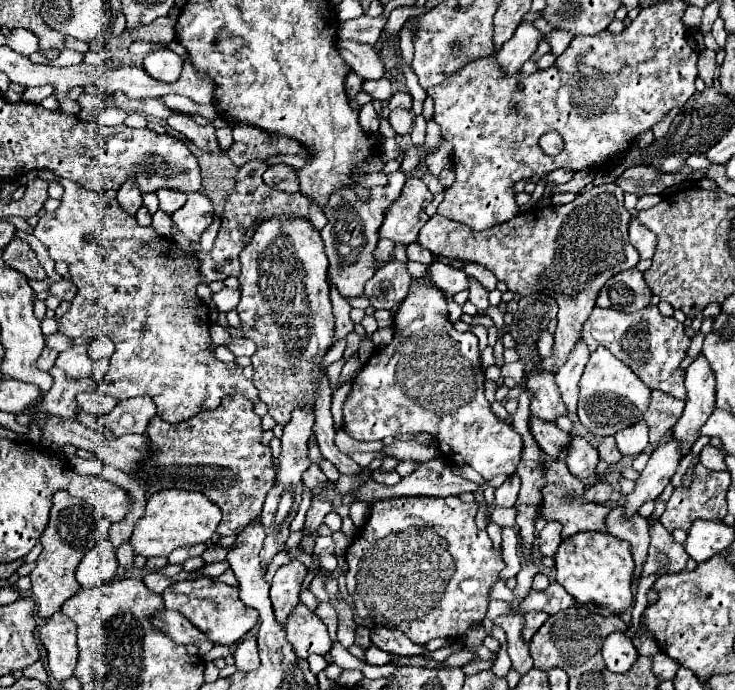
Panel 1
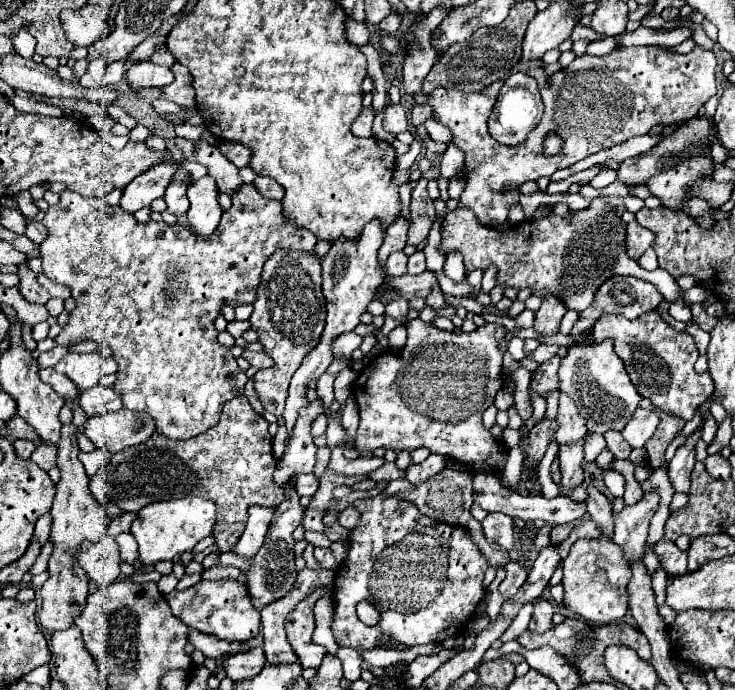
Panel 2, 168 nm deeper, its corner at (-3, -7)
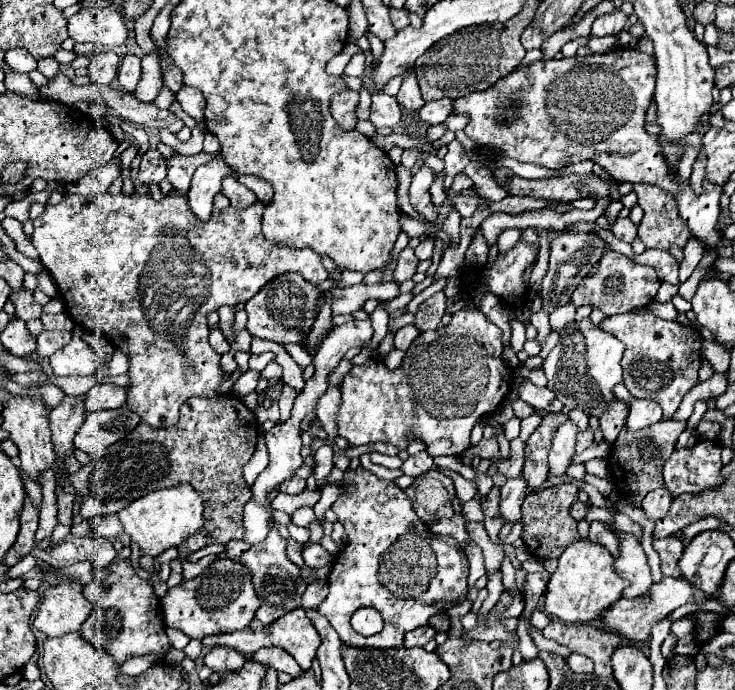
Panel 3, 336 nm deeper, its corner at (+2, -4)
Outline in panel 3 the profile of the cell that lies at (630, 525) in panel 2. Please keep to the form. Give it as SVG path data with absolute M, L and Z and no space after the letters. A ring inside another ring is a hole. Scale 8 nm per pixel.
M618 533L618 539L620 539L620 557L616 557L614 567L616 573L628 581L628 587L624 589L622 597L626 599L648 597L652 587L652 575L640 541L626 533Z

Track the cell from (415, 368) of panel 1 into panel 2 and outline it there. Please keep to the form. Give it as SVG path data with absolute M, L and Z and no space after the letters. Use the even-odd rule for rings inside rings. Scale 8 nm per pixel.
M415 318L415 320L411 320L411 322L407 322L407 344L405 344L405 348L401 350L401 352L383 352L383 354L379 354L367 368L363 368L361 372L359 372L359 376L357 376L357 380L353 382L353 394L355 394L355 400L357 400L357 404L359 404L359 428L357 428L357 438L355 438L355 446L357 446L357 450L375 450L375 448L385 448L385 450L415 450L415 448L421 448L421 446L425 446L425 448L429 448L433 454L441 454L441 456L447 456L447 458L453 458L453 460L457 460L457 462L461 462L461 464L467 464L473 472L493 472L493 474L499 474L503 468L505 468L505 462L507 462L507 458L509 458L509 452L507 452L507 448L497 440L497 438L493 438L491 436L491 432L483 426L483 420L481 420L481 416L483 416L483 412L489 408L489 404L495 400L495 394L497 394L497 390L501 388L501 376L499 374L495 374L495 376L491 376L491 370L495 370L495 368L501 368L501 352L497 350L497 342L499 342L499 338L503 338L507 334L507 330L503 328L503 326L499 326L499 324L485 324L485 326L481 326L477 332L473 332L473 334L453 334L453 332L445 332L445 330L439 330L439 328L435 328L431 322L423 322L421 318Z

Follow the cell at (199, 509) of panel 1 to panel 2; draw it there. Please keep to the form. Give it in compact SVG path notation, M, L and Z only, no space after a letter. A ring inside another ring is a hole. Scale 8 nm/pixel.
M181 498L169 502L157 502L141 508L135 522L131 524L131 534L139 544L139 560L143 564L155 564L159 560L173 560L175 556L189 552L205 536L213 532L217 508L209 500L201 498Z

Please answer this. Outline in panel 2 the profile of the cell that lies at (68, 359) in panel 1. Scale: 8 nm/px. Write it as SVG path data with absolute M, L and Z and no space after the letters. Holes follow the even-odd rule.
M99 352L89 354L65 354L57 364L55 370L71 378L79 390L87 390L97 386L101 378L101 366L105 358Z

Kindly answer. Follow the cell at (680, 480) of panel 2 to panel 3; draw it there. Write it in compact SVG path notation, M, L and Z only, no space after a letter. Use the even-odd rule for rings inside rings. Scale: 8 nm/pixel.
M654 489L652 493L648 493L642 501L642 511L650 521L660 521L666 517L668 509L670 509L672 497L668 497L668 493L664 493L664 489Z

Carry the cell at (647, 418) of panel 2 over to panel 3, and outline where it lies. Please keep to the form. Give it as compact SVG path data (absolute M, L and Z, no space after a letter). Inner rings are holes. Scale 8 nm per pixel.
M632 399L630 413L626 419L626 427L632 431L644 429L652 423L658 423L662 419L662 409L652 399Z

